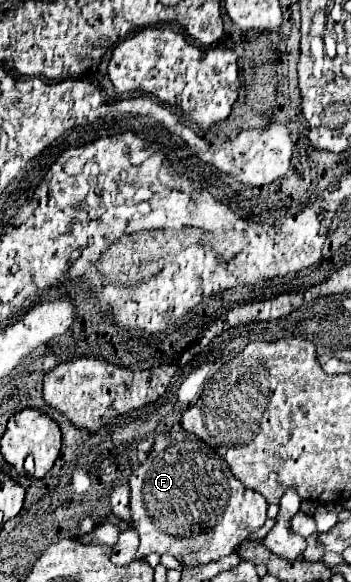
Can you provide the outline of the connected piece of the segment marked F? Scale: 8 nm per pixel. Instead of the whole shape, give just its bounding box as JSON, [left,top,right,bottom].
[130,428,266,566]

